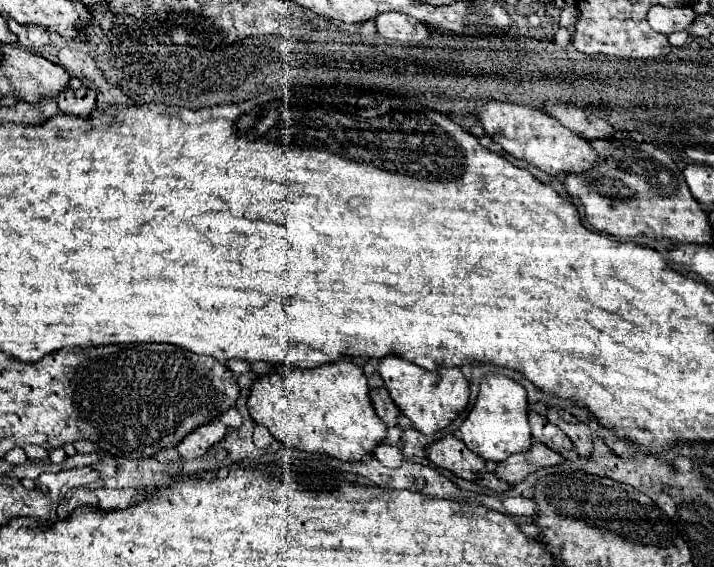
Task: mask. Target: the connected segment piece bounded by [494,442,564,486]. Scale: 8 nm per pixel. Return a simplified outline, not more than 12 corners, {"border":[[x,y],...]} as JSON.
{"border":[[544,444],[506,458],[496,476],[510,486],[528,474],[562,464],[558,452]]}

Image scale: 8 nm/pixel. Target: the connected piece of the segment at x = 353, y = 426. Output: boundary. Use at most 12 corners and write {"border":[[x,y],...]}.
{"border":[[352,360],[274,370],[248,410],[286,448],[344,462],[386,438]]}

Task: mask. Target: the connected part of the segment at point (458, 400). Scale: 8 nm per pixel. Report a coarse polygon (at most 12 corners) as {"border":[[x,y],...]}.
{"border":[[380,360],[390,398],[426,436],[466,410],[460,368]]}

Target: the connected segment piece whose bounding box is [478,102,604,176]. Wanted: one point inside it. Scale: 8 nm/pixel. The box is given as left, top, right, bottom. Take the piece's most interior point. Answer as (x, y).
(526, 133)

